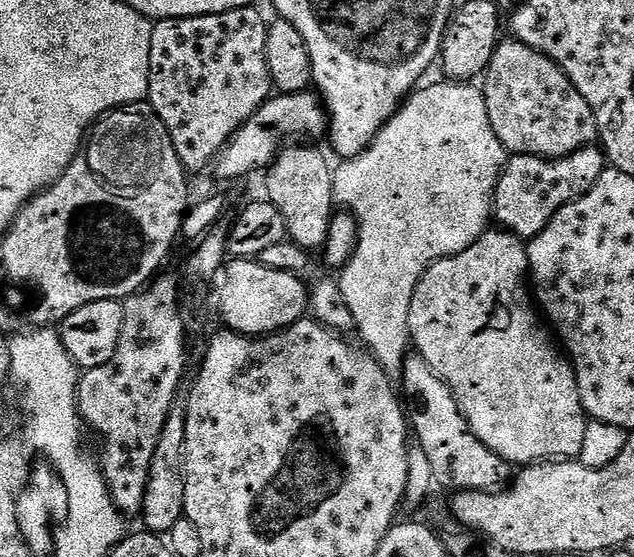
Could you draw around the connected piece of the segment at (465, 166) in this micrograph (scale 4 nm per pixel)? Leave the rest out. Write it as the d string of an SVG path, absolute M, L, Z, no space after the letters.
M441 80L435 86L423 85L415 89L410 97L398 107L398 113L387 120L382 131L372 140L372 144L364 152L360 152L354 158L339 161L333 167L334 176L334 201L343 211L349 212L358 224L358 239L354 252L345 266L341 267L336 284L344 296L344 304L348 312L352 312L354 330L362 337L361 345L369 354L378 361L382 371L388 376L398 376L402 372L402 364L406 359L408 347L411 345L410 329L408 328L408 312L412 308L412 296L416 292L416 284L424 276L424 272L433 262L439 262L441 258L451 258L464 248L476 244L479 236L486 233L492 222L492 207L494 205L494 189L498 178L502 174L502 168L506 165L508 151L502 147L496 132L492 132L492 124L488 120L488 108L484 104L484 96L477 85L456 82L453 80Z

